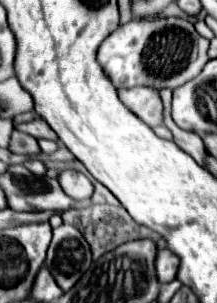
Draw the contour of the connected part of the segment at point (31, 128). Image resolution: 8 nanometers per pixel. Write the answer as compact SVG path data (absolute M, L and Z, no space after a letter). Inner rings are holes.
M36 118L36 120L32 120L32 122L22 122L22 124L16 126L16 130L26 132L26 134L30 134L30 136L34 136L34 138L46 138L46 140L58 142L58 136L54 134L54 130L52 130L42 118Z

